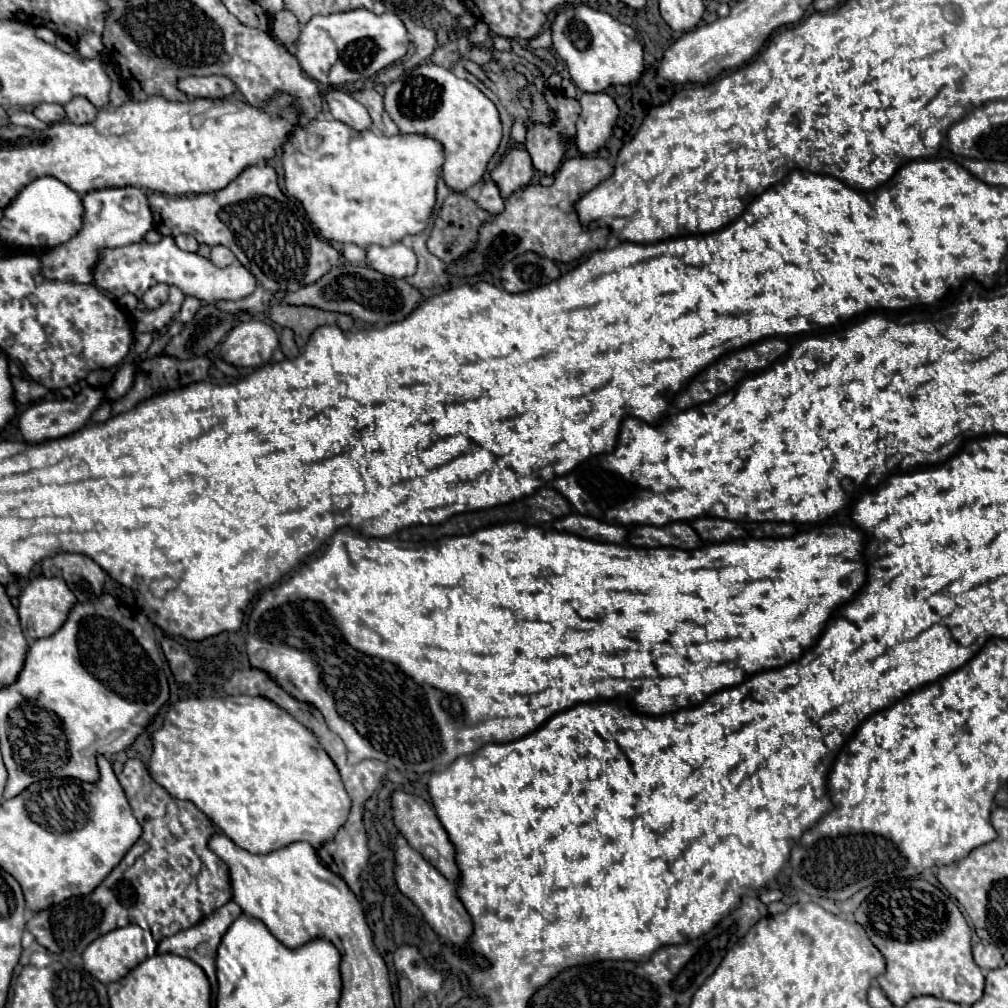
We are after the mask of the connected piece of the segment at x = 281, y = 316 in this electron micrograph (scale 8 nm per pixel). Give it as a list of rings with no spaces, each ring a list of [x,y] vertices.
[[[278,304],[270,310],[270,320],[286,326],[294,332],[294,340],[298,348],[304,348],[310,334],[324,324],[334,324],[342,330],[352,328],[352,318],[348,314],[338,314],[338,312],[324,312],[318,308],[308,308],[308,306],[284,306]]]

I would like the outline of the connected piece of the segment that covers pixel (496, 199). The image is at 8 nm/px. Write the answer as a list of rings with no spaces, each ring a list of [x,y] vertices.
[[[494,180],[484,182],[480,196],[476,198],[476,202],[480,204],[480,208],[488,210],[490,214],[498,214],[504,210],[504,198],[500,196],[500,188],[496,188]]]

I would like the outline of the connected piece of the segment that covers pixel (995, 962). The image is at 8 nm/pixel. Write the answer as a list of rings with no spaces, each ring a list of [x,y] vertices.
[[[978,942],[978,944],[974,944],[972,954],[974,954],[976,964],[978,964],[982,970],[994,970],[994,968],[1002,966],[1002,954],[1000,954],[1000,950],[998,950],[996,946],[992,946],[992,944]]]

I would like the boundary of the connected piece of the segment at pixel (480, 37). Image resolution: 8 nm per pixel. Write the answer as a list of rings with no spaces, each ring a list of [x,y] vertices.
[[[476,22],[476,28],[474,28],[474,32],[470,32],[468,40],[472,44],[478,44],[478,42],[484,42],[486,38],[488,38],[488,26],[484,22]]]

